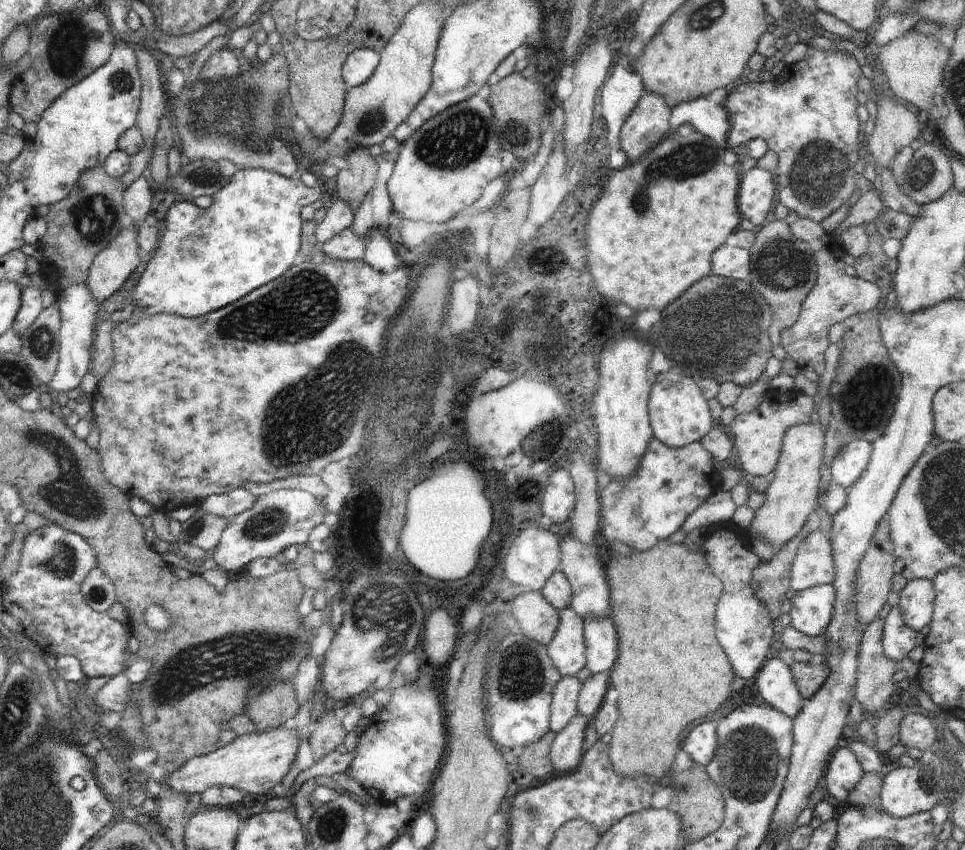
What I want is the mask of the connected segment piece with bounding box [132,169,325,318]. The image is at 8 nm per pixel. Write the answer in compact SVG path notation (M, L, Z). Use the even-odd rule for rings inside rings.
M242 169L233 174L229 183L223 189L220 189L213 196L213 199L214 201L208 208L198 207L191 200L176 199L172 201L170 208L166 212L166 228L159 247L156 248L156 253L146 264L146 269L142 272L137 285L132 288L132 298L138 303L138 308L133 312L133 315L148 316L160 313L172 313L183 317L199 317L202 314L206 314L206 312L218 310L218 308L222 308L222 306L226 306L226 304L242 298L244 294L256 290L258 286L264 286L264 284L272 282L274 278L278 278L280 274L284 274L300 259L301 226L303 223L302 218L300 218L300 211L302 207L310 205L312 202L316 202L316 200L325 200L325 197L322 191L320 191L319 185L307 187L300 179L284 178L279 174L264 169Z

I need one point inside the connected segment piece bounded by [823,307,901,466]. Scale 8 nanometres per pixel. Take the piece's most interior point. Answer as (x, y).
(862, 395)

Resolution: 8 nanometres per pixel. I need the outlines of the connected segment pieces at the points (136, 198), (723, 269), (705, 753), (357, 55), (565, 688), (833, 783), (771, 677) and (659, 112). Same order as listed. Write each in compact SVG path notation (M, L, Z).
M147 173L129 184L123 194L123 203L125 211L132 219L132 226L140 228L156 205Z
M719 246L712 253L712 274L735 281L750 281L750 253L742 247Z
M714 722L701 723L684 740L682 749L689 754L692 761L706 766L715 756L718 746L716 727Z
M362 47L352 51L343 64L343 77L348 88L363 85L376 70L379 54L371 48Z
M562 676L554 687L549 720L551 731L560 732L576 716L580 689L578 678L569 676Z
M841 747L831 753L827 765L823 789L826 789L832 798L840 800L840 803L847 802L848 794L865 773L860 762L848 747Z
M775 653L762 665L755 680L765 702L792 720L807 704L807 699L797 689L789 666Z
M647 93L634 107L620 131L620 151L636 162L670 132L671 108L660 95Z

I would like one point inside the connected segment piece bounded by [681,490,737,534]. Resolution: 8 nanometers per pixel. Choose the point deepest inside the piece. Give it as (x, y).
(719, 507)

